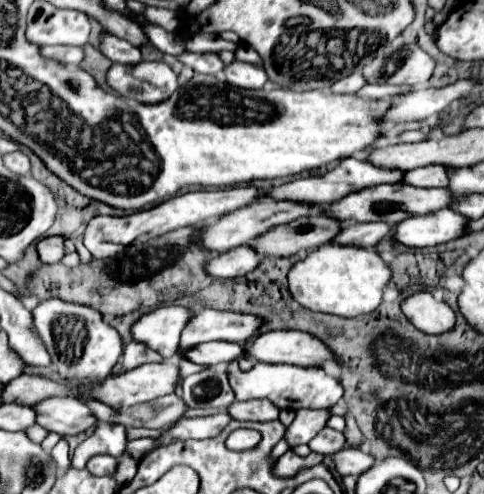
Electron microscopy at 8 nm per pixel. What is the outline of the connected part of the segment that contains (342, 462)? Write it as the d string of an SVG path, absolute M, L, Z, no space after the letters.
M344 449L334 455L334 467L338 469L340 475L362 475L362 471L368 471L374 465L374 457L368 455L362 449Z

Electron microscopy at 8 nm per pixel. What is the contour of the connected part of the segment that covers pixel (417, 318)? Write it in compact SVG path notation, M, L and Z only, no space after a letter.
M416 293L402 303L402 313L414 327L428 335L452 331L456 325L456 313L444 301L436 301L430 293Z

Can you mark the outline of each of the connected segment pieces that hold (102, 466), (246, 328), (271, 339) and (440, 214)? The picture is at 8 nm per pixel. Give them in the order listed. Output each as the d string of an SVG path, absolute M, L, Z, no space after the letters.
M94 455L88 459L86 469L92 475L112 475L116 471L116 465L118 465L116 459L110 455Z
M198 309L194 311L190 323L186 323L180 347L183 350L192 348L196 343L204 341L234 341L244 343L250 335L256 335L262 319L254 315L218 311L218 309Z
M268 331L256 335L246 345L246 355L262 363L290 363L300 367L334 361L328 347L302 331Z
M446 209L434 211L434 215L418 215L414 219L404 219L394 227L392 239L406 247L432 247L464 235L466 217Z

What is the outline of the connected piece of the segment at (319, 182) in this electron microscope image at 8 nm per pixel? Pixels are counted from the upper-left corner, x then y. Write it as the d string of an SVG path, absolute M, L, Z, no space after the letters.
M348 157L342 159L338 167L334 167L332 171L320 175L320 177L308 177L308 179L296 179L284 185L276 185L270 187L264 197L272 197L276 201L294 201L294 203L308 203L308 205L316 205L316 207L326 207L326 203L338 201L342 197L346 197L348 193L360 191L364 187L370 185L380 185L380 183L398 183L404 177L404 171L386 171L380 167L370 165L364 159L356 159L356 157Z

